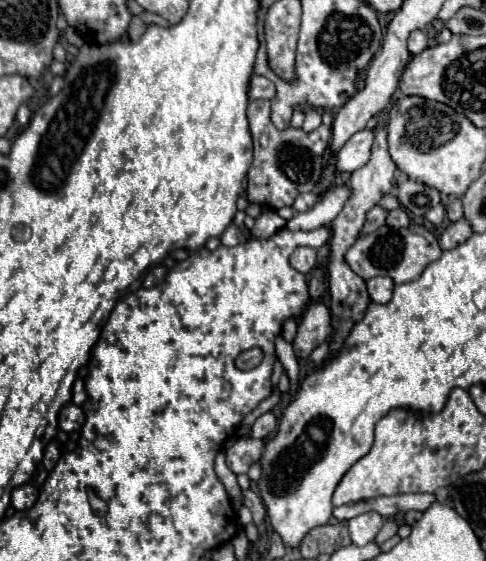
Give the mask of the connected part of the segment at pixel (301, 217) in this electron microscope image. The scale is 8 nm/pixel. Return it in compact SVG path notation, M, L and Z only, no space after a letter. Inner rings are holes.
M348 184L328 188L314 208L310 208L308 212L296 212L286 222L284 228L286 230L316 230L324 224L330 224L340 214L344 202L350 196L352 196L352 190L350 190Z

